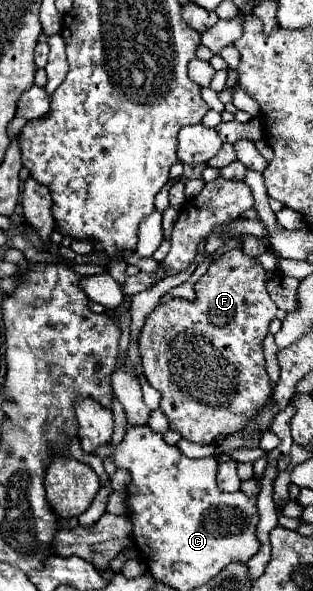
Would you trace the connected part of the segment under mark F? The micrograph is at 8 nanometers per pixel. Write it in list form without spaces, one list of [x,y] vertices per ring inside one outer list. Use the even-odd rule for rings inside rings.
[[[241,249],[223,253],[209,271],[195,283],[195,299],[187,301],[175,297],[157,305],[145,319],[139,351],[143,353],[145,377],[161,393],[159,409],[169,419],[169,429],[177,431],[183,439],[211,445],[217,437],[239,431],[243,423],[271,397],[271,383],[265,371],[263,339],[269,323],[275,319],[277,307],[265,287],[265,269],[257,259],[249,259]]]

